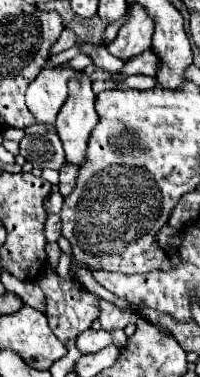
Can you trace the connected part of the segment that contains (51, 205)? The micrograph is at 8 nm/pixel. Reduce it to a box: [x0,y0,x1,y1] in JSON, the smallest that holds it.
[44,194,64,214]

